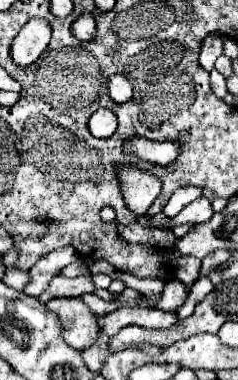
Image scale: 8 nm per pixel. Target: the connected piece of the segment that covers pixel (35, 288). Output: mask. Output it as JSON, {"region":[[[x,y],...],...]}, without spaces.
{"region":[[[62,247],[62,249],[50,251],[30,269],[32,283],[28,285],[28,295],[40,295],[44,291],[44,287],[48,285],[48,281],[74,261],[78,261],[78,253],[72,247]]]}

